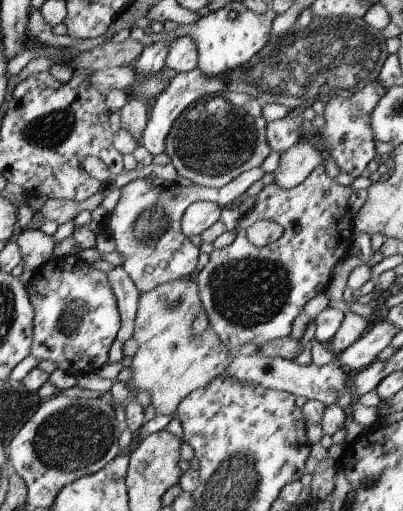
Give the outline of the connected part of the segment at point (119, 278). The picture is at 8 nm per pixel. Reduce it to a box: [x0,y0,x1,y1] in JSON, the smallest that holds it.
[106,266,140,364]

